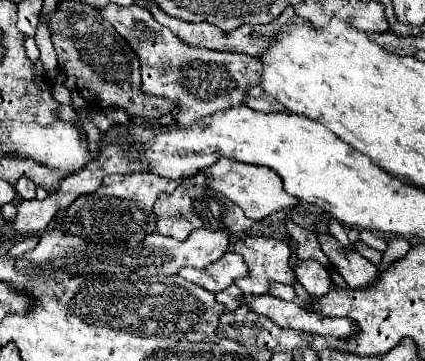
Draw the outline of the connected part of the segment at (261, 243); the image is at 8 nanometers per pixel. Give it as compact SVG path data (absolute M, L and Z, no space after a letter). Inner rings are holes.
M244 237L234 243L234 251L244 257L250 269L248 277L236 281L244 295L266 295L272 283L296 285L296 275L288 265L288 243L268 237Z

